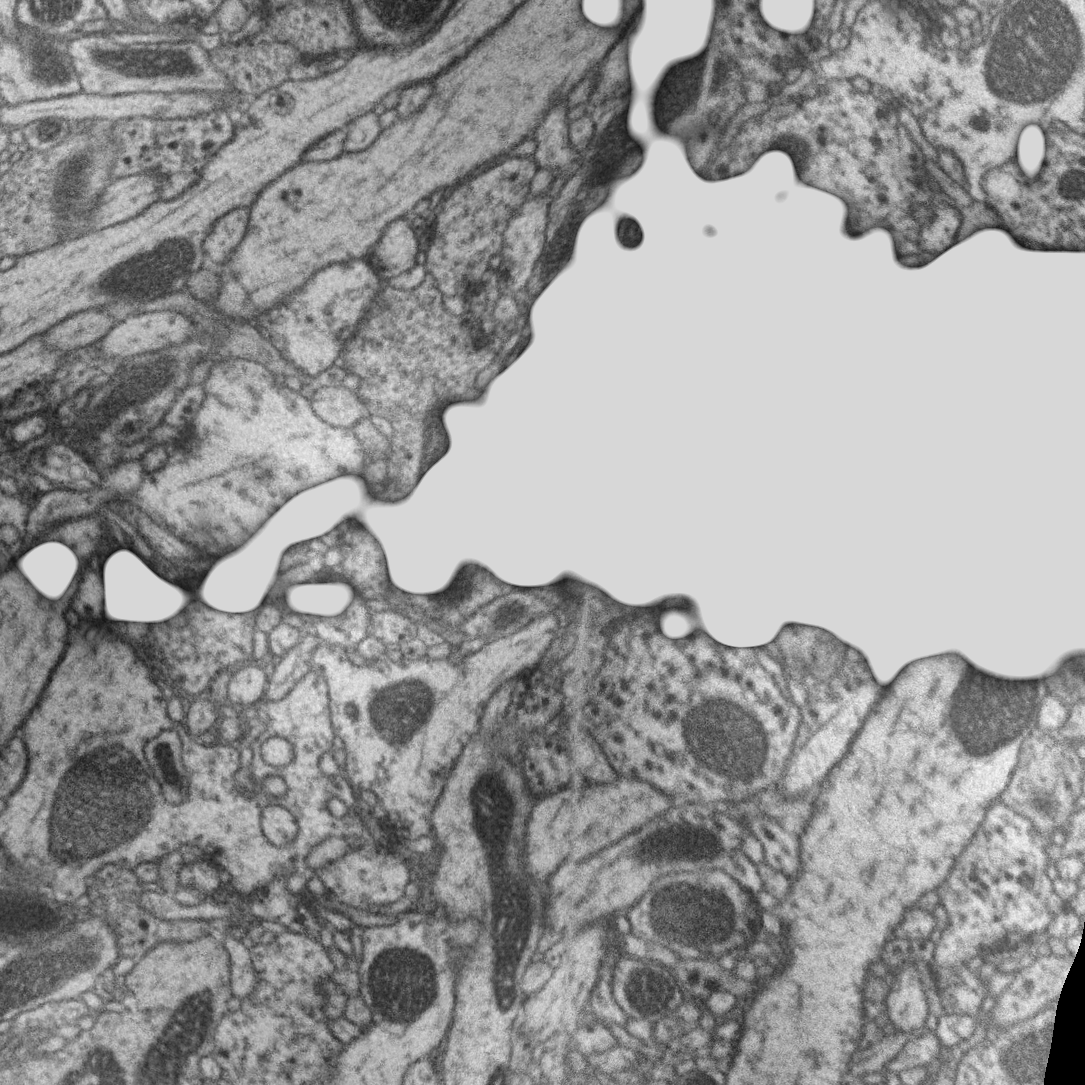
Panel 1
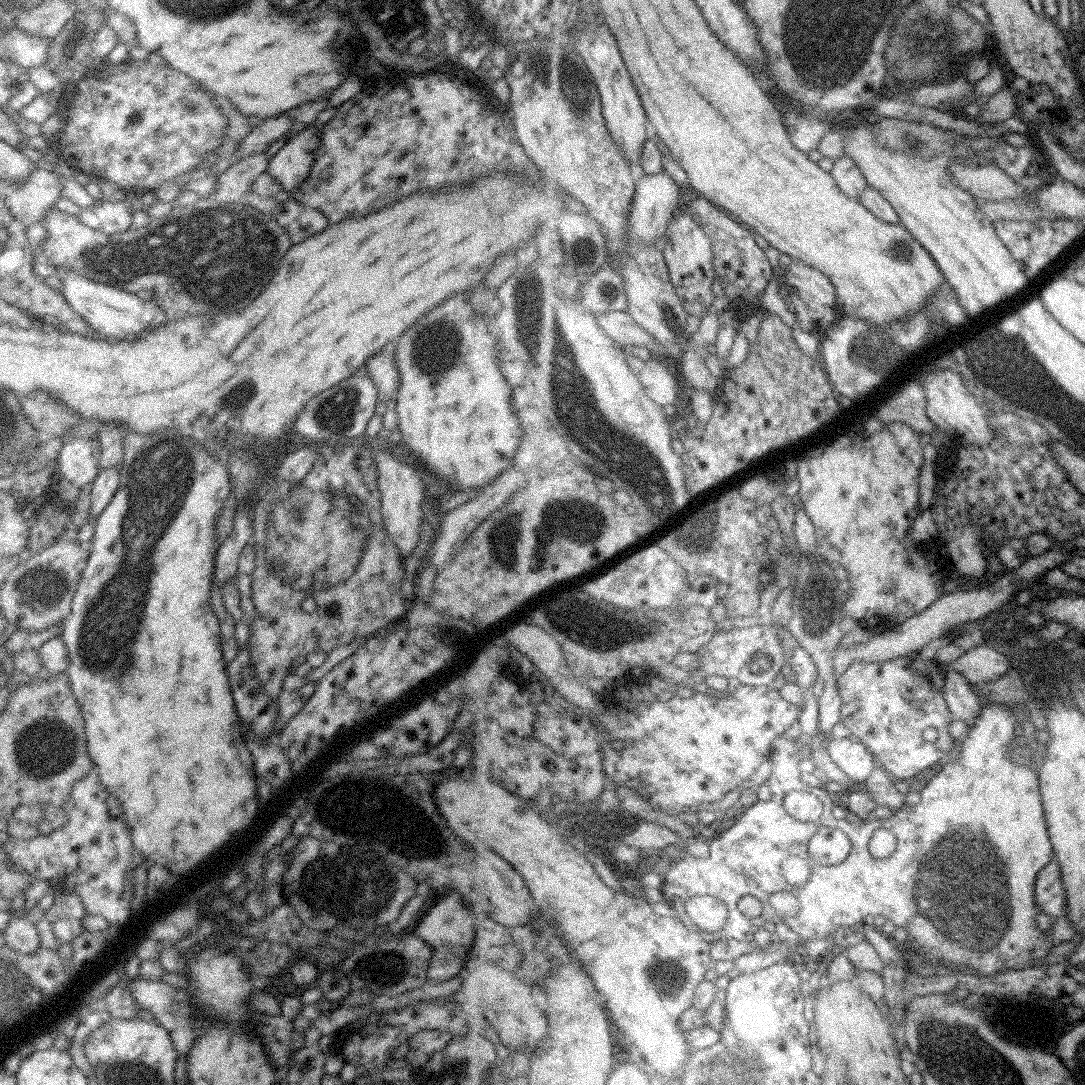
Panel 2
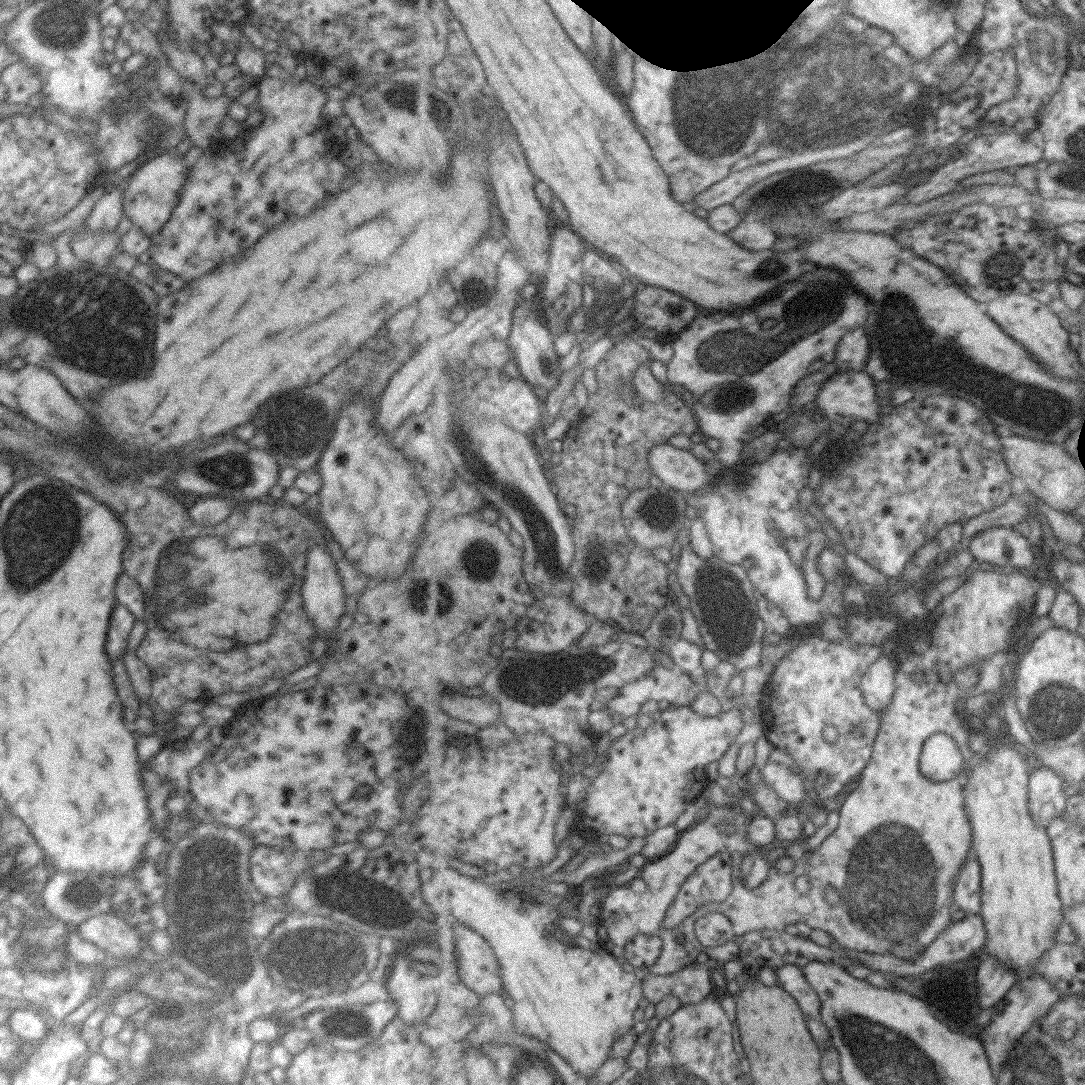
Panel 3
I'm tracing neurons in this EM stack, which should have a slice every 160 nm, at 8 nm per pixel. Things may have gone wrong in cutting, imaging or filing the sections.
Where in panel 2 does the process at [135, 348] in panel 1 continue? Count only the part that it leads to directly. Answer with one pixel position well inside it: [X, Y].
[950, 405]

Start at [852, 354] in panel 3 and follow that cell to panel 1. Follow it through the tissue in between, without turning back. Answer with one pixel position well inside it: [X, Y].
[227, 230]

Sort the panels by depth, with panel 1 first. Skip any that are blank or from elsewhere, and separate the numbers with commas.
1, 2, 3

